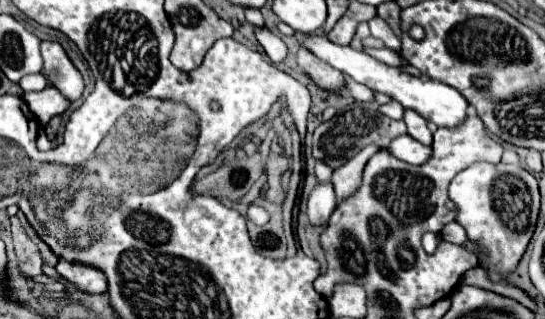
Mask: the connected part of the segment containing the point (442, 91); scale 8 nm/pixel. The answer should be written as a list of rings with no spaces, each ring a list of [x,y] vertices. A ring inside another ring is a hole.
[[[311,35],[311,37],[307,37],[303,41],[303,47],[309,49],[319,59],[323,59],[325,63],[329,63],[331,67],[335,67],[337,71],[349,75],[353,81],[357,81],[361,85],[367,85],[375,93],[389,95],[391,99],[399,101],[405,109],[413,109],[421,117],[433,121],[437,127],[457,127],[459,123],[463,123],[463,117],[467,117],[469,103],[459,95],[457,89],[445,85],[443,81],[429,79],[429,77],[417,77],[417,75],[411,75],[411,73],[407,73],[403,69],[389,67],[389,65],[377,61],[375,57],[371,57],[371,55],[367,55],[363,51],[331,43],[327,39],[327,35]]]

